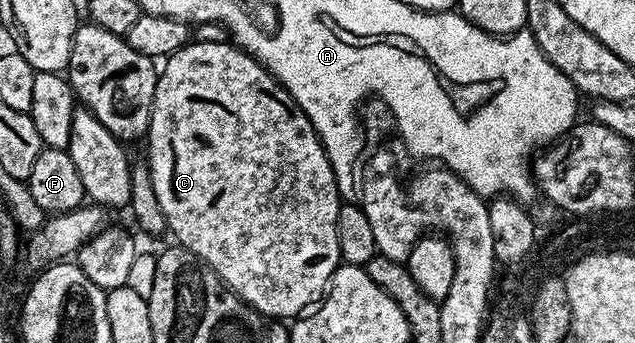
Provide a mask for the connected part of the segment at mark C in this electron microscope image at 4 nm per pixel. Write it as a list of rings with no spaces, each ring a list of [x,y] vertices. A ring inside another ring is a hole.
[[[190,41],[189,45],[184,46],[182,50],[170,54],[164,59],[157,75],[155,100],[147,135],[148,142],[147,165],[151,184],[155,188],[155,197],[159,199],[159,208],[163,208],[168,233],[170,235],[173,233],[177,237],[174,239],[180,245],[188,248],[200,262],[206,262],[230,290],[235,291],[246,304],[266,319],[293,320],[302,312],[308,311],[314,304],[320,303],[329,289],[333,273],[337,271],[338,266],[342,265],[337,217],[339,208],[343,205],[343,198],[337,189],[333,169],[320,140],[317,139],[311,120],[302,112],[299,104],[295,104],[293,97],[283,89],[280,82],[256,58],[252,58],[247,51],[232,41],[223,44]]]

